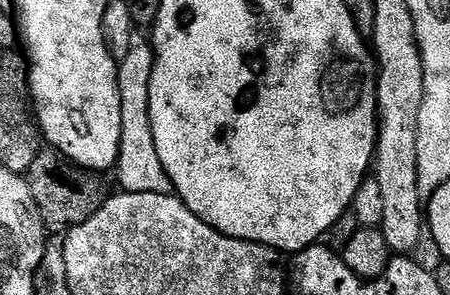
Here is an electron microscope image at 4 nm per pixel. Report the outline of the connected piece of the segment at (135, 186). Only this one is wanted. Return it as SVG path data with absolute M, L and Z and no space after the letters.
M136 32L129 44L129 55L118 63L118 90L121 106L121 148L119 149L120 191L128 194L153 192L154 194L170 194L173 187L165 168L161 164L161 156L157 156L157 144L153 140L153 124L149 116L149 80L152 79L152 68L155 63L154 45Z

